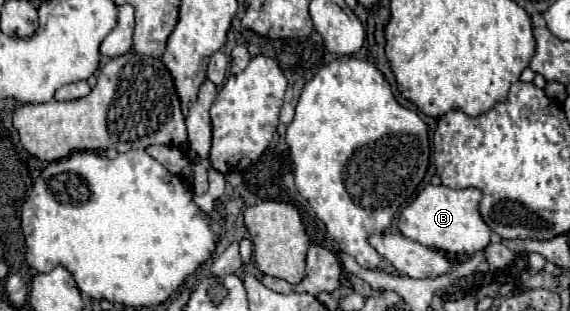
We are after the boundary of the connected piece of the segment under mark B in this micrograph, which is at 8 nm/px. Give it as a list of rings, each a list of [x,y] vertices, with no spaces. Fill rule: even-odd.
[[[425,186],[419,196],[397,214],[397,228],[399,232],[415,240],[431,250],[441,250],[447,254],[467,254],[473,256],[481,252],[491,238],[491,230],[479,216],[479,200],[481,192],[477,188],[467,190],[453,190],[447,186]]]

